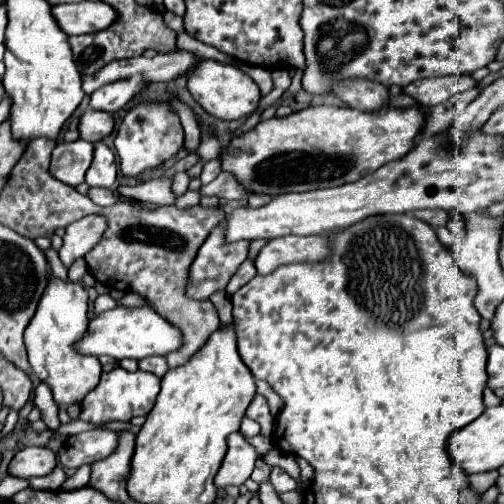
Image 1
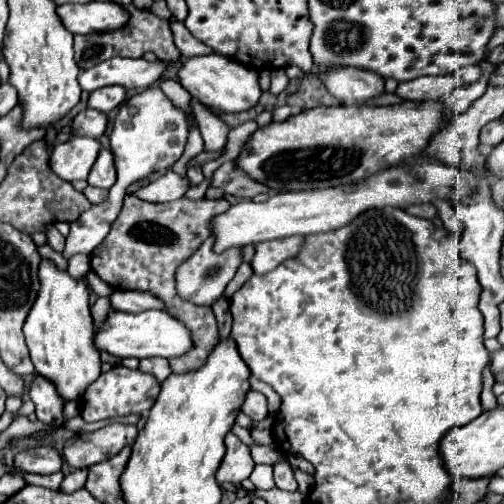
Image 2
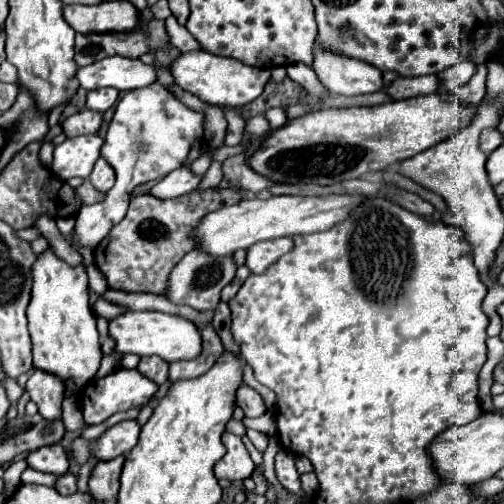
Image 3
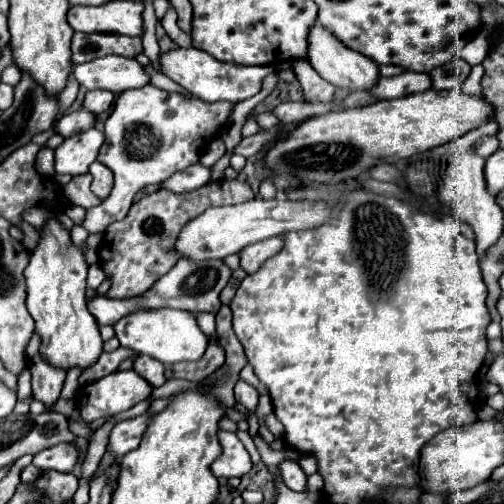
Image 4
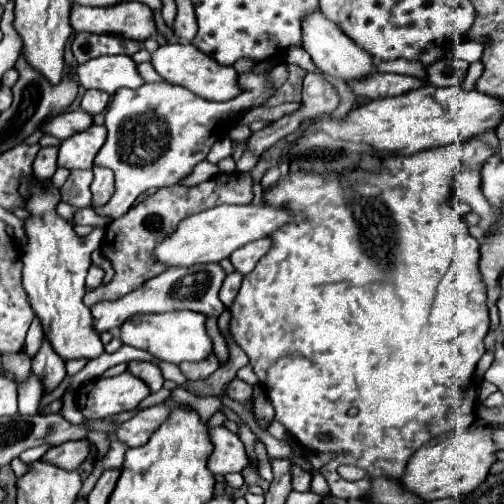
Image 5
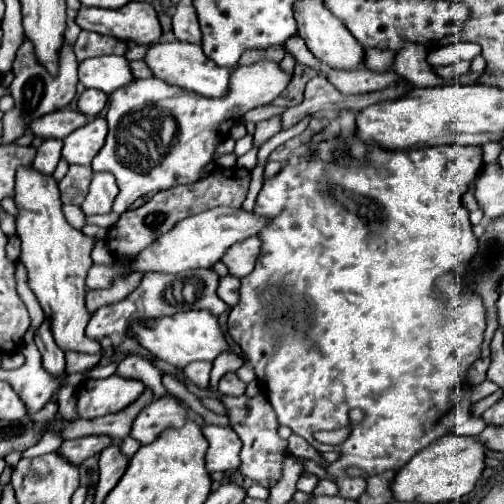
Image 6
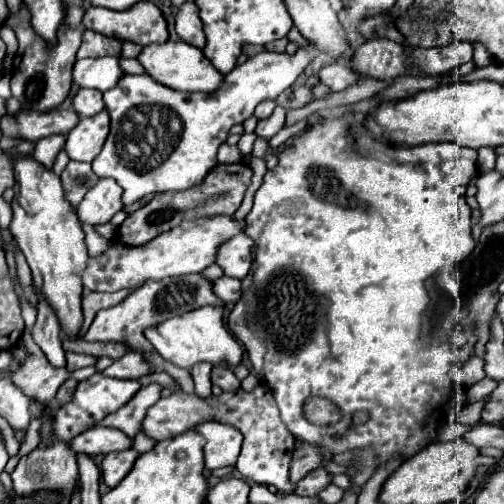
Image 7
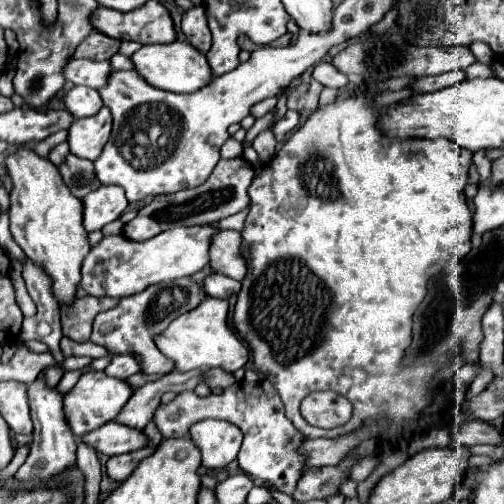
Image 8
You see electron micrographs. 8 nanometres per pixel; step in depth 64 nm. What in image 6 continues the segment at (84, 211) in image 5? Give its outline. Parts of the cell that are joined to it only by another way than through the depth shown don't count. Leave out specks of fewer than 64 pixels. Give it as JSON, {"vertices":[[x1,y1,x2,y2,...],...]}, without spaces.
{"vertices":[[111,212,105,215,93,215,93,216,86,216,87,224,97,225,103,228,110,228,110,226,114,226,114,224,120,218,119,214]]}

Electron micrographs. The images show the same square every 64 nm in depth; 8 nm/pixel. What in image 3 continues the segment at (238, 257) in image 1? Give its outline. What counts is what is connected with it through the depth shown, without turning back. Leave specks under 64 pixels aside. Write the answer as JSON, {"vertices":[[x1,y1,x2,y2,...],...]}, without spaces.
{"vertices":[[196,248,188,252,172,270,166,298,176,304,192,306,194,310,214,310,216,304,220,302,222,288,234,278,234,274,236,274,236,262,232,254,218,258,218,256,210,256,202,248]]}

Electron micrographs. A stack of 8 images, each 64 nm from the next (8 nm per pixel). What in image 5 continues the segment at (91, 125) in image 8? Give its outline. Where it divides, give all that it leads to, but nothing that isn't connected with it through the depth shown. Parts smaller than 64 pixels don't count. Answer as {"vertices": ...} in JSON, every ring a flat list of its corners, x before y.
{"vertices":[[94,124,88,130,66,138,60,144,58,166,66,168,66,170,88,170,88,168,92,168,94,156,102,148,104,140,106,140,106,128,94,126]]}

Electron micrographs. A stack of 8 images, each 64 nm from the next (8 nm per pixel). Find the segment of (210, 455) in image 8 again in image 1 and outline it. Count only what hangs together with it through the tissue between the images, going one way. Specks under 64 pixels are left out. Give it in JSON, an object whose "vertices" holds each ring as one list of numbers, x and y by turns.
{"vertices":[[240,432,230,434,228,436,228,452,214,478,216,488,242,486,250,478,256,458,258,458,256,448]]}

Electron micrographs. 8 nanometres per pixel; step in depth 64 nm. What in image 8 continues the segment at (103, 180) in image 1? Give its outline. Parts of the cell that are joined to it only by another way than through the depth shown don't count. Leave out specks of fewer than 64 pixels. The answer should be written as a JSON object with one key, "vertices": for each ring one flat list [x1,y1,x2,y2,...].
{"vertices":[[102,184,100,188,86,194,82,198,82,204,84,204,84,228,88,232,100,230,108,222,116,220,128,206,124,188,116,184]]}

